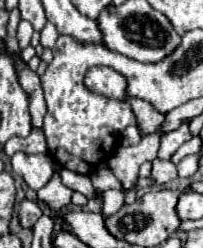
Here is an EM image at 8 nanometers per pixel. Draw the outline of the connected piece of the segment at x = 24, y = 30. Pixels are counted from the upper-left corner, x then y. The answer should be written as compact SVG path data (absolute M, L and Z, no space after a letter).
M22 19L22 21L18 23L18 43L20 43L20 49L24 49L24 47L30 45L30 37L32 37L32 33L34 33L32 25L30 25L28 21Z

